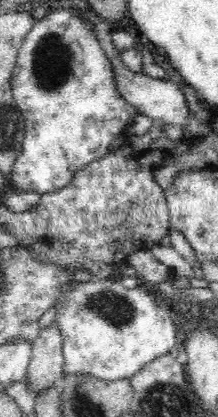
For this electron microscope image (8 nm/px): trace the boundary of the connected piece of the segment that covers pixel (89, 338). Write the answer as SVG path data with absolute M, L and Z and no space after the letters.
M102 279L102 281L86 281L76 283L60 299L52 305L48 314L51 324L62 335L63 340L63 378L74 377L80 382L82 377L101 379L103 382L130 380L140 370L155 359L172 352L176 346L176 320L170 317L172 311L160 307L144 289L126 289L120 281Z

